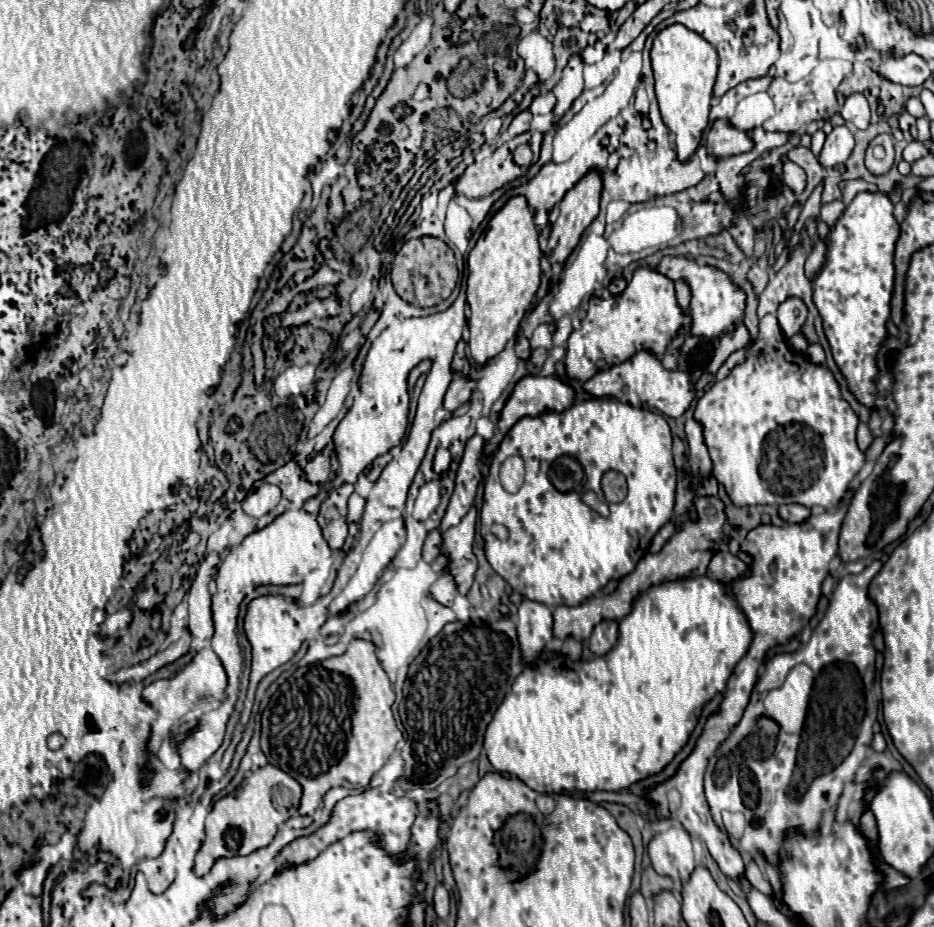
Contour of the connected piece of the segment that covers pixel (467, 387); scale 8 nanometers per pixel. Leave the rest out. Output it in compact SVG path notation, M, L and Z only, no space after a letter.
M458 376L450 388L448 388L448 394L444 398L444 408L454 414L464 402L468 402L470 394L474 390L474 380L472 378L464 378L464 376Z

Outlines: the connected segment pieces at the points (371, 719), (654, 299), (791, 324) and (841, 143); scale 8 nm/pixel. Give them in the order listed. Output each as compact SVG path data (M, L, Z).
M358 638L348 644L348 650L344 654L302 666L284 684L278 686L262 712L260 746L272 766L284 770L300 782L300 814L312 816L322 802L322 796L334 786L366 788L372 774L376 774L388 762L390 754L396 748L396 742L402 738L392 716L392 702L394 690L376 658L374 644Z
M652 266L638 268L628 286L618 296L608 294L590 298L590 306L582 318L580 328L572 330L568 338L564 358L566 376L586 382L600 370L600 364L604 364L606 370L614 364L626 362L642 348L662 360L668 344L676 338L676 334L680 330L690 332L690 326L692 316L678 306L674 282L668 276L656 272Z
M788 298L778 306L778 322L786 338L792 338L800 332L804 320L806 320L806 304L800 298Z
M834 126L834 130L826 136L826 144L822 148L822 154L818 156L818 162L824 168L838 166L846 162L846 158L852 154L854 148L854 134L848 126Z

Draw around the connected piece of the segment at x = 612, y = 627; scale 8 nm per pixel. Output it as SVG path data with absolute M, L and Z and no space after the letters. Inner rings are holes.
M602 620L590 638L590 650L596 656L604 656L608 650L612 650L612 646L616 644L618 638L618 622L616 620Z

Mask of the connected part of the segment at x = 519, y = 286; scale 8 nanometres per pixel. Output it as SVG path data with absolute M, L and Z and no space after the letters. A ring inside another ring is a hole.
M512 196L488 222L488 232L476 242L468 256L468 304L470 304L470 352L476 364L484 366L510 342L522 318L530 310L540 284L538 228L524 196Z

